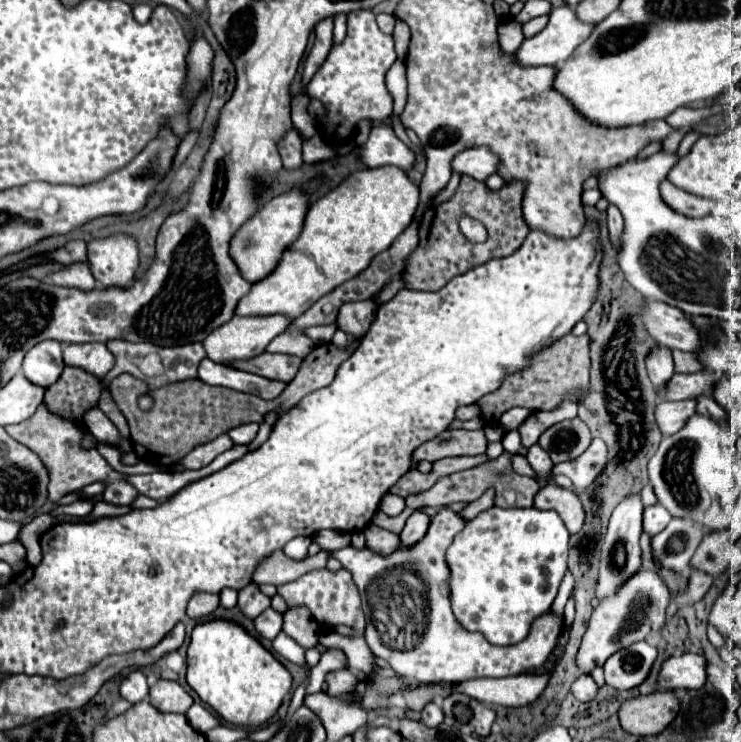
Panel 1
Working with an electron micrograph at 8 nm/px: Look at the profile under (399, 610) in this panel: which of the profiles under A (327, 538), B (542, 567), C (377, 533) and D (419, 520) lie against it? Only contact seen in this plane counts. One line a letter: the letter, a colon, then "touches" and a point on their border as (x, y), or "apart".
A: touches (340, 549)
B: touches (460, 623)
C: touches (380, 554)
D: touches (420, 540)

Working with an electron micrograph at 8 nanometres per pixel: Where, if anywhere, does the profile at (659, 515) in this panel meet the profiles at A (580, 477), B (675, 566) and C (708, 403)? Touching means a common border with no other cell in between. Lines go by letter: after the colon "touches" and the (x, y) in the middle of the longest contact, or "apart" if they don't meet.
A: apart
B: touches (662, 530)
C: apart

